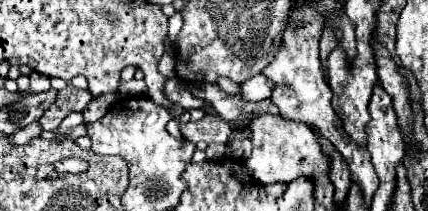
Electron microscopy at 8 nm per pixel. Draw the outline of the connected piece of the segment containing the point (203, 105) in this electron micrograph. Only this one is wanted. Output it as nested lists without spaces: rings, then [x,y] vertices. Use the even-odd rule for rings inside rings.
[[[175,77],[166,81],[165,97],[172,103],[181,105],[185,110],[199,108],[206,114],[217,115],[210,103],[193,97],[191,91]]]

